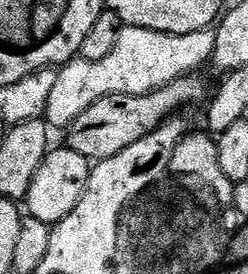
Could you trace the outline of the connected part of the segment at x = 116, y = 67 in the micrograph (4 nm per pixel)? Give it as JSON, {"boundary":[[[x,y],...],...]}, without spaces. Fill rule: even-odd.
{"boundary":[[[123,26],[116,48],[104,60],[84,60],[81,56],[57,71],[56,84],[48,97],[44,121],[47,127],[65,131],[96,100],[110,94],[151,94],[186,74],[195,73],[214,56],[216,36],[213,29],[187,34],[165,34],[148,28]]]}

